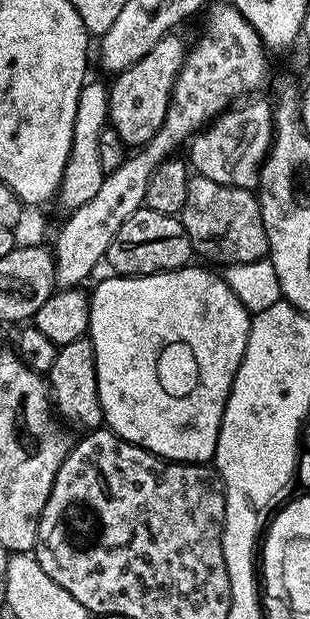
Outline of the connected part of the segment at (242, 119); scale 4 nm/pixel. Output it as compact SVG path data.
M260 98L229 108L192 137L186 148L187 159L199 175L210 178L210 182L222 182L222 186L259 189L260 167L272 149L274 112L266 101L256 99Z

